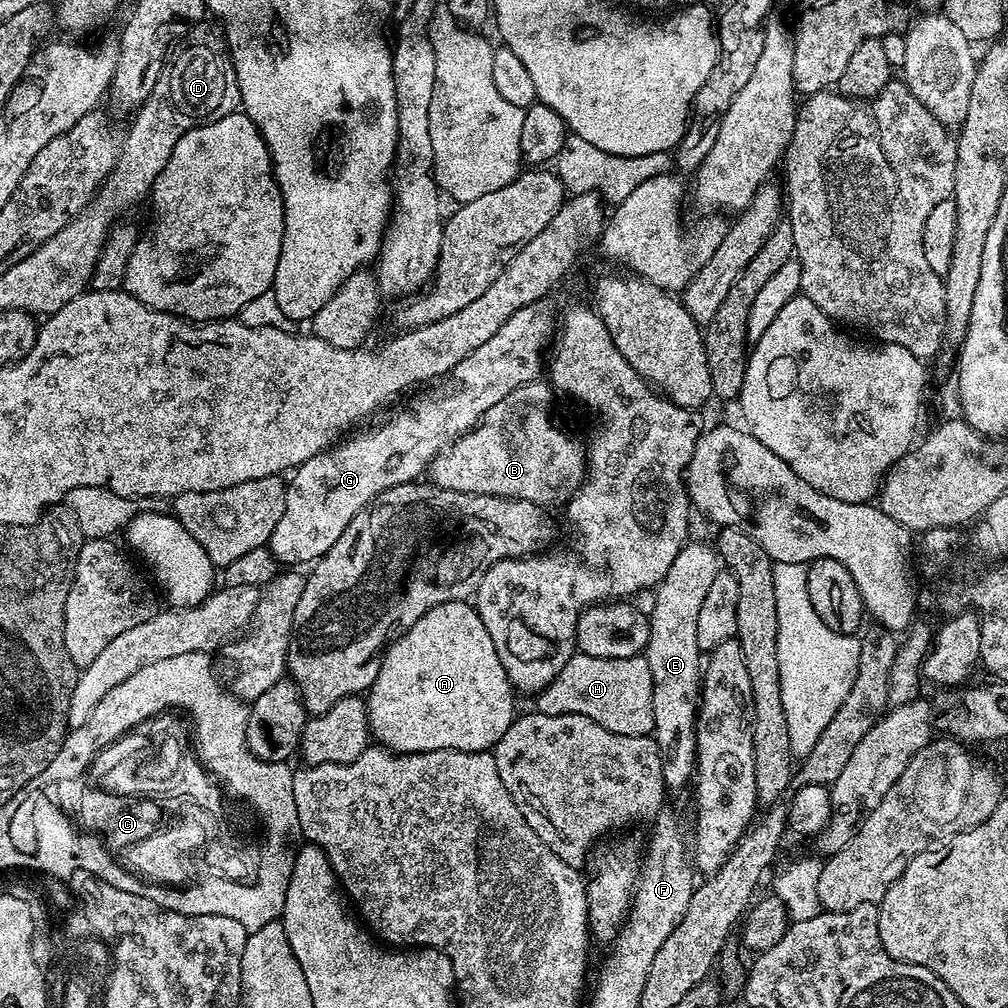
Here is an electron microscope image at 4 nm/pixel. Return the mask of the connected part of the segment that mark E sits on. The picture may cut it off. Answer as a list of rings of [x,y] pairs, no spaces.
[[[689,542],[684,545],[678,558],[670,562],[670,570],[666,570],[662,582],[654,589],[656,597],[652,600],[648,618],[650,638],[646,655],[650,662],[650,678],[654,682],[652,736],[660,747],[664,759],[664,787],[669,793],[680,792],[687,784],[689,787],[690,781],[696,774],[696,718],[702,695],[702,653],[698,646],[698,613],[702,611],[702,602],[720,571],[722,571],[722,561],[711,543]]]

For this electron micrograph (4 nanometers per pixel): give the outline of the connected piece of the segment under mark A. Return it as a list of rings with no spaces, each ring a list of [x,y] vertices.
[[[462,600],[442,602],[442,606],[426,610],[410,630],[395,637],[384,649],[378,678],[366,693],[368,731],[377,745],[397,754],[432,750],[487,752],[495,748],[517,715],[512,696],[513,686],[475,607]]]

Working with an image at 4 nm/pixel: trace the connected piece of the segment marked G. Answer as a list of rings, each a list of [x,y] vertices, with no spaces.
[[[548,302],[522,306],[522,310],[514,310],[514,314],[510,314],[510,318],[506,318],[506,322],[498,326],[498,334],[494,334],[494,338],[488,339],[483,346],[478,346],[474,354],[466,354],[466,358],[462,358],[462,362],[454,366],[447,379],[436,386],[441,388],[414,397],[408,408],[394,413],[385,424],[370,429],[365,436],[356,436],[353,440],[341,439],[335,446],[301,464],[291,473],[292,481],[287,481],[286,510],[282,510],[282,519],[279,520],[278,526],[274,526],[274,534],[270,534],[267,548],[284,566],[308,566],[319,560],[326,554],[326,550],[330,550],[330,546],[334,546],[334,542],[338,542],[338,538],[342,538],[342,530],[350,526],[352,519],[374,497],[399,484],[417,481],[421,477],[419,475],[429,469],[438,453],[443,452],[459,436],[472,431],[479,424],[486,410],[490,410],[490,406],[502,402],[502,398],[506,398],[510,390],[518,390],[518,386],[526,386],[531,380],[541,379],[546,368],[546,349],[553,343],[557,328],[557,317],[556,320],[552,317],[552,308]]]

